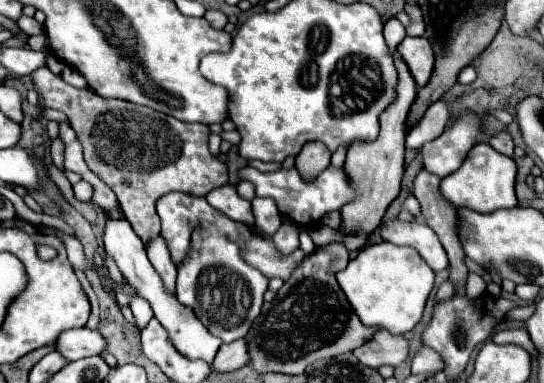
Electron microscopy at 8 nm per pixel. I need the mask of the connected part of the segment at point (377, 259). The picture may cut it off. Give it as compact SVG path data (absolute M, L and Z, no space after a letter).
M390 242L370 244L350 260L350 264L336 274L352 308L366 326L384 328L392 334L406 334L422 318L426 300L434 288L434 272L422 256L406 246Z

